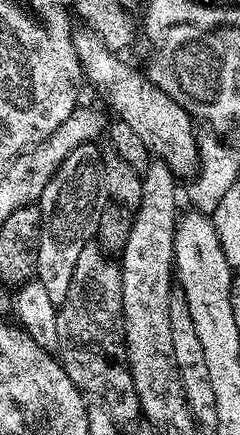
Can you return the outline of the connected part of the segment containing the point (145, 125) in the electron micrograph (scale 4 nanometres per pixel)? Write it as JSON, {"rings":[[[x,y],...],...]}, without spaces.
{"rings":[[[87,26],[73,31],[72,41],[78,54],[78,62],[84,71],[84,80],[92,83],[104,95],[104,100],[116,111],[115,115],[126,122],[146,142],[149,153],[164,164],[177,178],[195,177],[200,167],[200,155],[196,149],[197,133],[192,133],[193,119],[174,98],[170,98],[158,86],[154,86],[143,71],[131,68],[117,53],[112,52]]]}

